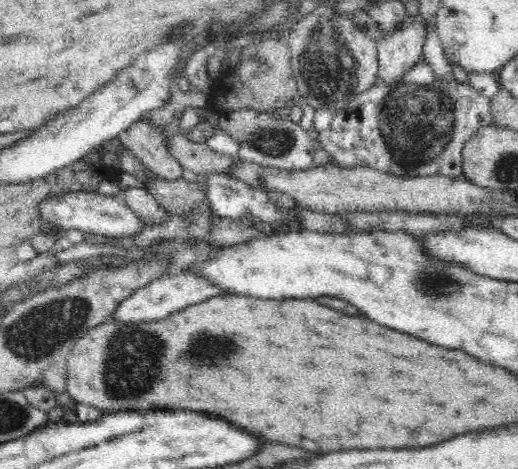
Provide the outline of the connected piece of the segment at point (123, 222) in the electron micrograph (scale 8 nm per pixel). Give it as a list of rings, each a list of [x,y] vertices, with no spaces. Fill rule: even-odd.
[[[99,190],[86,191],[80,194],[66,194],[60,198],[50,198],[40,206],[40,216],[48,220],[51,226],[68,229],[76,229],[86,234],[100,235],[104,237],[126,238],[130,235],[136,235],[147,228],[144,219],[136,215],[126,203],[125,195],[122,192]]]

